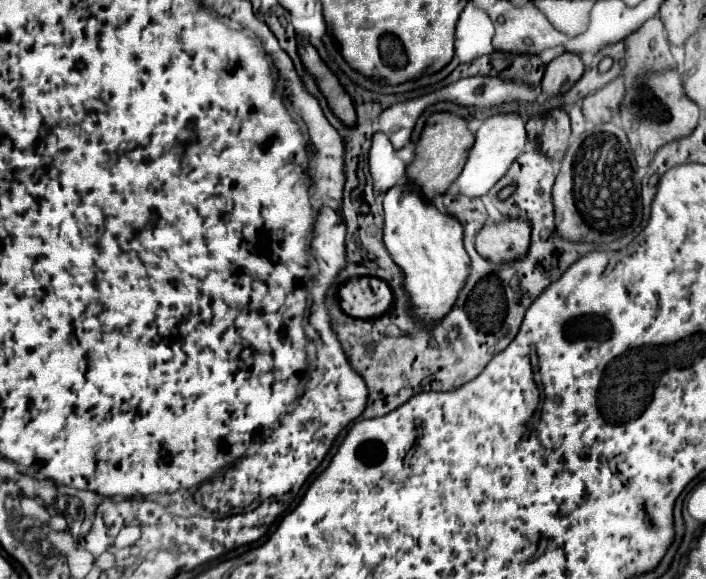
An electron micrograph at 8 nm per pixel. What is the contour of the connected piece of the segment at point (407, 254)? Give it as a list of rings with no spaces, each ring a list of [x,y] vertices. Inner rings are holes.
[[[414,182],[396,184],[384,194],[384,244],[404,272],[404,288],[410,294],[414,316],[434,322],[448,314],[470,272],[460,220],[440,212]]]

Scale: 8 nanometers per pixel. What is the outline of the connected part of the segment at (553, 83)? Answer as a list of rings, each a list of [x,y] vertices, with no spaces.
[[[562,52],[556,56],[544,72],[542,78],[542,92],[546,96],[556,96],[560,92],[566,92],[584,72],[584,62],[578,54]]]

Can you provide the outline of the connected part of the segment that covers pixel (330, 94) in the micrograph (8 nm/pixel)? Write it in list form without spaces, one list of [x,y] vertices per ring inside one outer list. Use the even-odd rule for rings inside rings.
[[[298,36],[298,54],[304,62],[304,66],[308,68],[308,72],[316,78],[322,94],[326,96],[332,112],[346,124],[346,126],[354,126],[356,124],[356,112],[352,106],[352,100],[348,96],[348,92],[344,90],[344,86],[340,84],[340,80],[336,78],[334,72],[330,72],[330,68],[324,64],[324,60],[320,58],[318,50],[306,40]]]

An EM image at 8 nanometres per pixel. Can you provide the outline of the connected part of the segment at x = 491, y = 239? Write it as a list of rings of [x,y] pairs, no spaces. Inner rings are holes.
[[[502,218],[500,222],[488,222],[476,236],[476,250],[492,260],[492,262],[510,262],[514,258],[520,258],[530,244],[530,236],[532,236],[532,224],[526,218]]]

